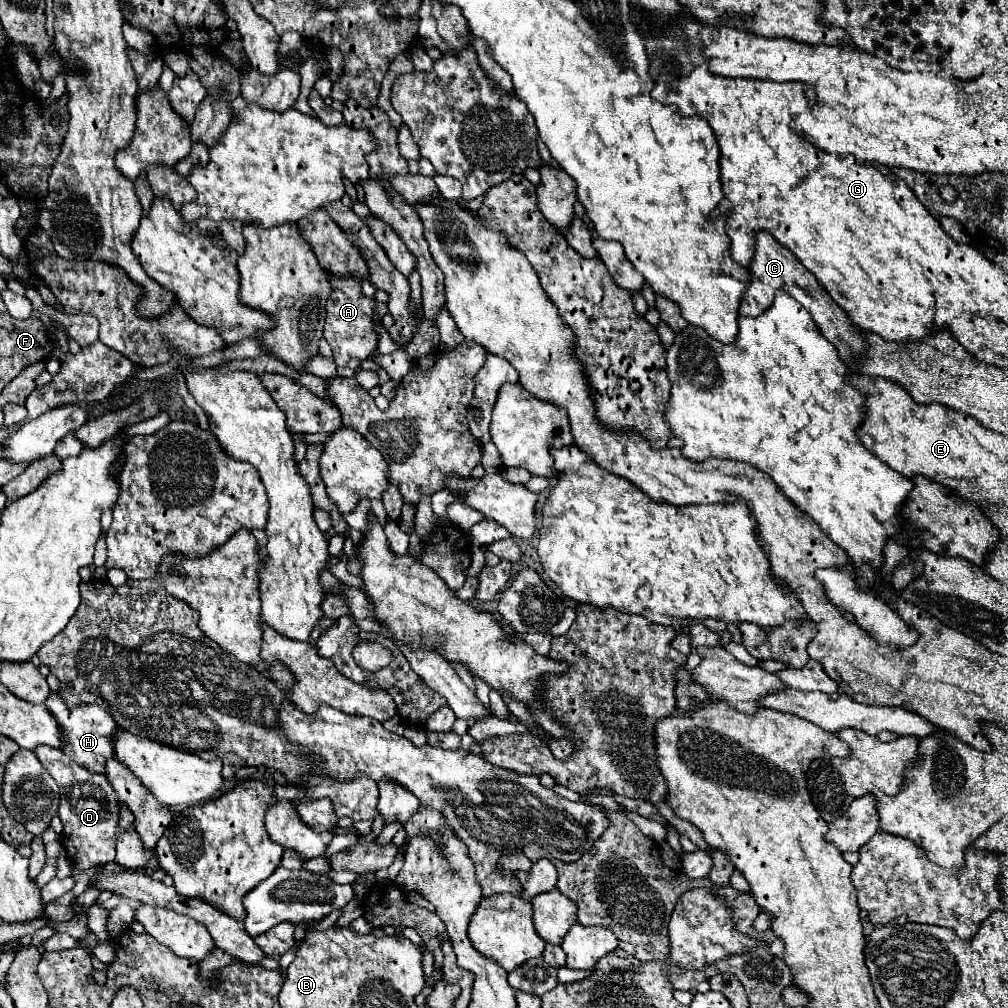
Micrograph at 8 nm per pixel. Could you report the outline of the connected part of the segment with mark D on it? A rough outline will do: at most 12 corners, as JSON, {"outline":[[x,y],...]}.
{"outline":[[35,749],[61,787],[61,843],[77,869],[115,859],[119,809],[103,773]]}

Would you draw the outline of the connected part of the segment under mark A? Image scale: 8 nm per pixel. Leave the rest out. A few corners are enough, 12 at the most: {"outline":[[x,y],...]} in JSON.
{"outline":[[329,277],[325,341],[337,367],[377,347],[361,281]]}

